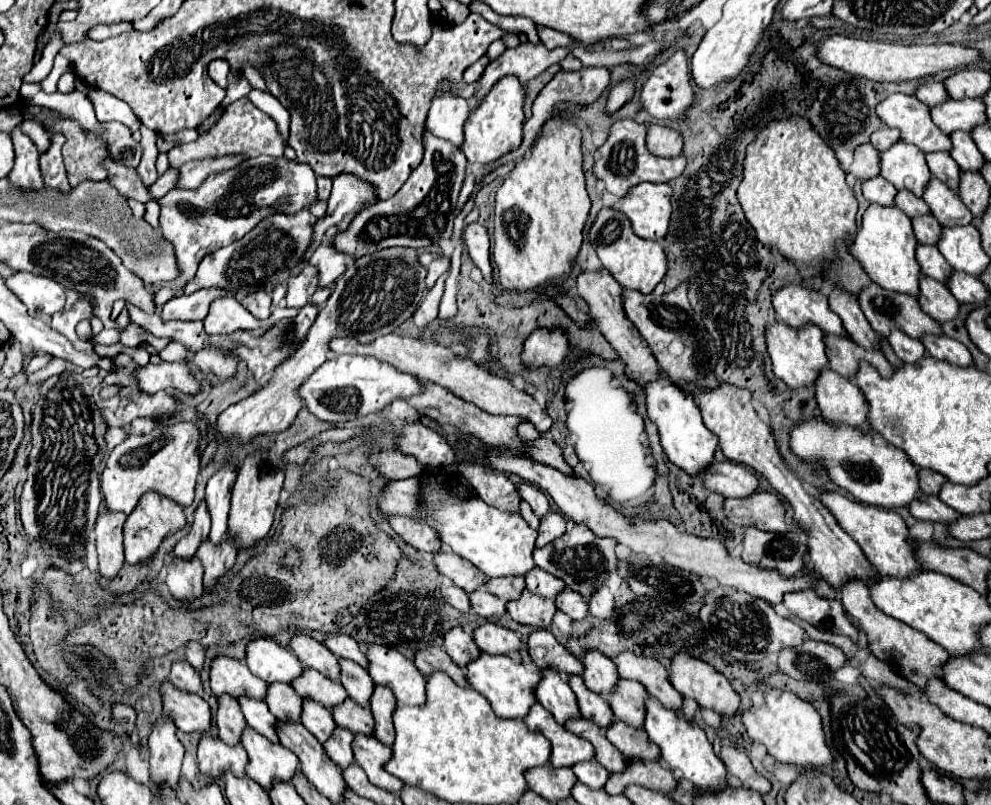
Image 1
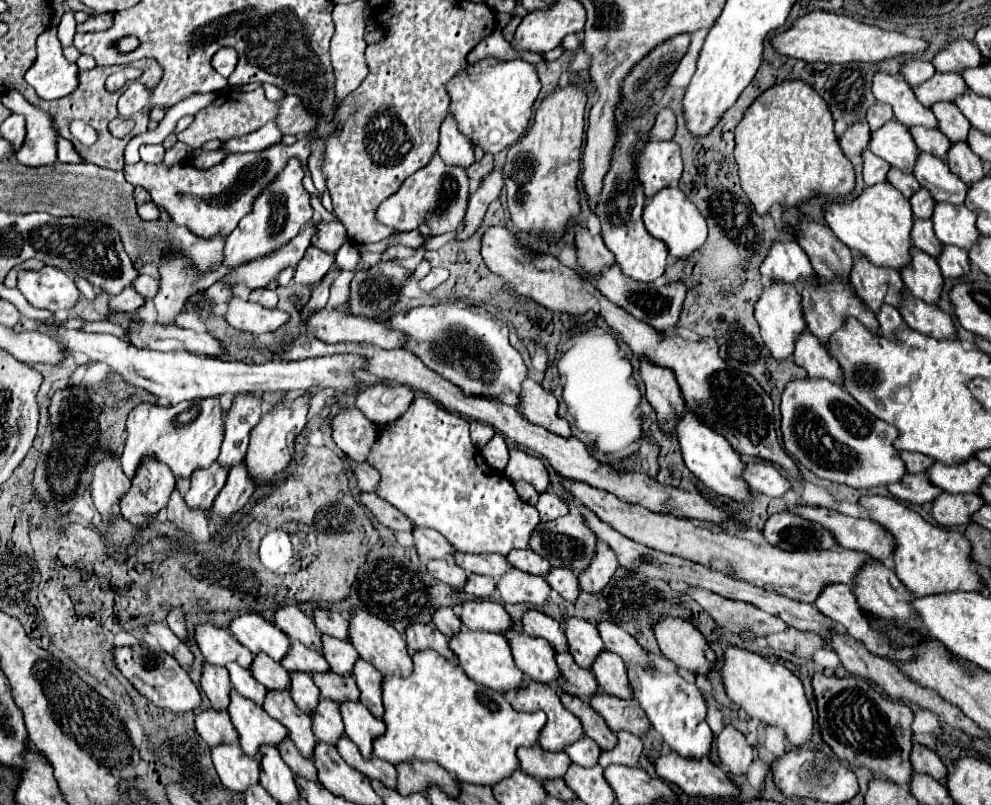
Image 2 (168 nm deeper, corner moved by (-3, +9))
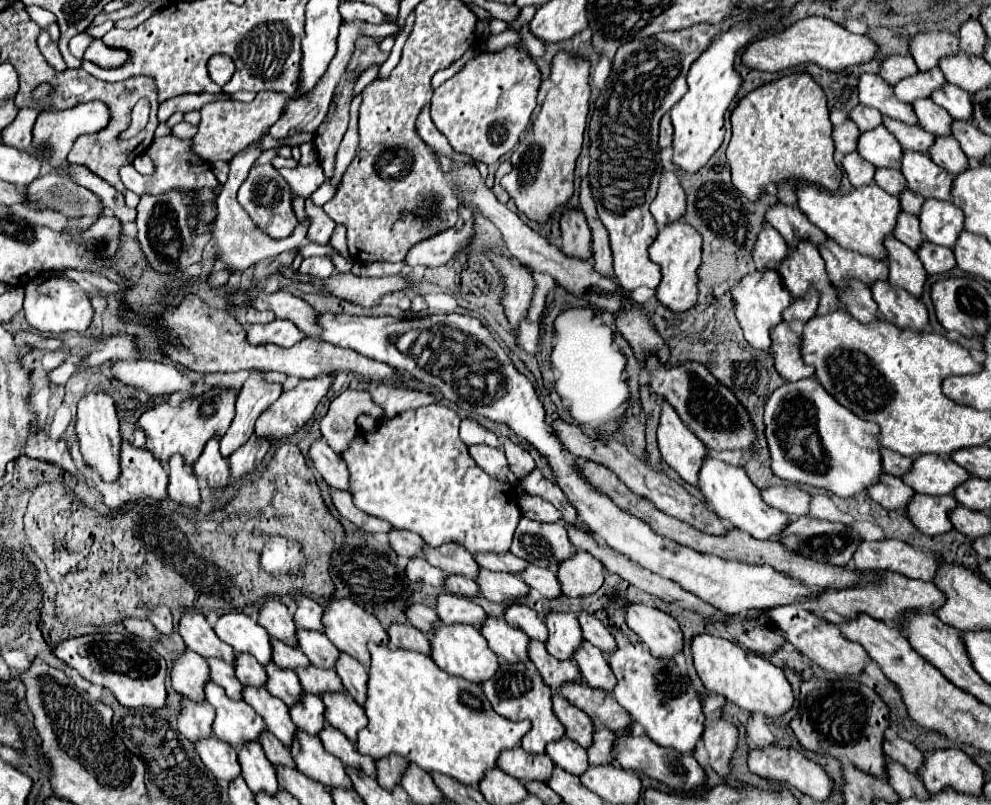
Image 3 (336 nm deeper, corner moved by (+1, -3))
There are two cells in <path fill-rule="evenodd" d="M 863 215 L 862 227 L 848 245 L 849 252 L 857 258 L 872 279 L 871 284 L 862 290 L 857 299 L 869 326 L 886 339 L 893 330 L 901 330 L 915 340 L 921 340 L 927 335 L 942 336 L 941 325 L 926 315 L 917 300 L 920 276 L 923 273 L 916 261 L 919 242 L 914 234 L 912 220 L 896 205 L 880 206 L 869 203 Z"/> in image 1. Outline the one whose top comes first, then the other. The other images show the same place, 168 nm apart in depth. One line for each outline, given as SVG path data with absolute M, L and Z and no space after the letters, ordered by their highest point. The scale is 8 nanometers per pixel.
M869 203L863 215L862 227L848 242L849 252L857 258L872 282L880 288L918 299L920 276L923 276L923 273L916 261L916 248L919 242L914 234L912 220L896 205L880 206Z
M871 282L869 286L862 290L857 300L869 326L883 338L888 339L893 330L901 330L903 334L915 338L915 340L921 340L923 336L927 335L943 335L941 325L934 318L926 315L918 300L914 297L883 290L878 284Z

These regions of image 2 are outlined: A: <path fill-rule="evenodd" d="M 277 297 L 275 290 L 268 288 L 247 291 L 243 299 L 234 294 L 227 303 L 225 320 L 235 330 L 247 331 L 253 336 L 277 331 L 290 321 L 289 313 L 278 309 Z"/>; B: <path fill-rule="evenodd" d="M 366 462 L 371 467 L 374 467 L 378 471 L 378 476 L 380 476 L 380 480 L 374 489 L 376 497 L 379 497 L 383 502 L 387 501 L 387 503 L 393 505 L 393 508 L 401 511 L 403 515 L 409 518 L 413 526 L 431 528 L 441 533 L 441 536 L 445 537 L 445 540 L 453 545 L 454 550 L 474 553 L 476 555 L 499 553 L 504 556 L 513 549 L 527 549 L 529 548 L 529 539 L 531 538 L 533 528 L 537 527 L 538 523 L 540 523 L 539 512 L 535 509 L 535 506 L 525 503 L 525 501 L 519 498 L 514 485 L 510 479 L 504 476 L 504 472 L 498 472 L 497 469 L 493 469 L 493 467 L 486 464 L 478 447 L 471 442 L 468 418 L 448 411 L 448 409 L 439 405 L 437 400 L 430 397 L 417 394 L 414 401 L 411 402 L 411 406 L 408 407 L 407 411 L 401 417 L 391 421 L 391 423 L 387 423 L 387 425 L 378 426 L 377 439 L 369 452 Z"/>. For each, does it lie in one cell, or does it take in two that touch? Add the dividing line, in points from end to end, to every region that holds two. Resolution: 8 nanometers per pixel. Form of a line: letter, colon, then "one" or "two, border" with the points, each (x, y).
A: two, border (246, 296), (249, 300), (262, 306), (277, 308)
B: one

